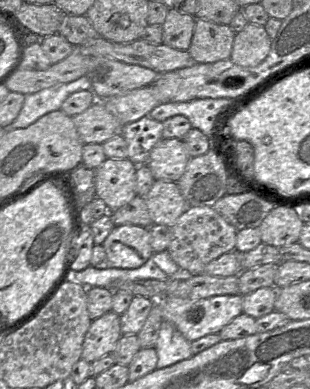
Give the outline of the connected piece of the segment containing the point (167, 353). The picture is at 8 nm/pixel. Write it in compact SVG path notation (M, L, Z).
M162 322L155 346L158 361L156 369L169 367L193 356L191 343L169 322Z

